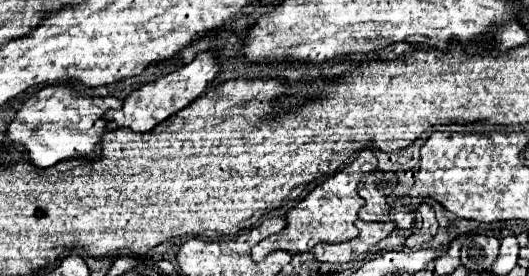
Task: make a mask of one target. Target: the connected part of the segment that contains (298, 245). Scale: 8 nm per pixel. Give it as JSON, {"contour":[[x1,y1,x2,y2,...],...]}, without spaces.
{"contour":[[361,150,359,156,349,166,345,166,341,172,337,172,335,176,321,182,295,208,291,208,287,212,287,216,285,216,287,228,285,230,281,230,279,234,273,234,273,236,265,238,263,242,259,242,257,246,253,246,253,254,251,254,253,260,263,260,267,254,277,252,277,250,285,250,289,254,299,254,299,252,309,252,319,242,337,244,337,242,353,240,359,234,355,228,357,212,365,204,365,200,357,194,357,184,365,174,375,172,375,170,377,170,377,158,375,158,373,150]]}

